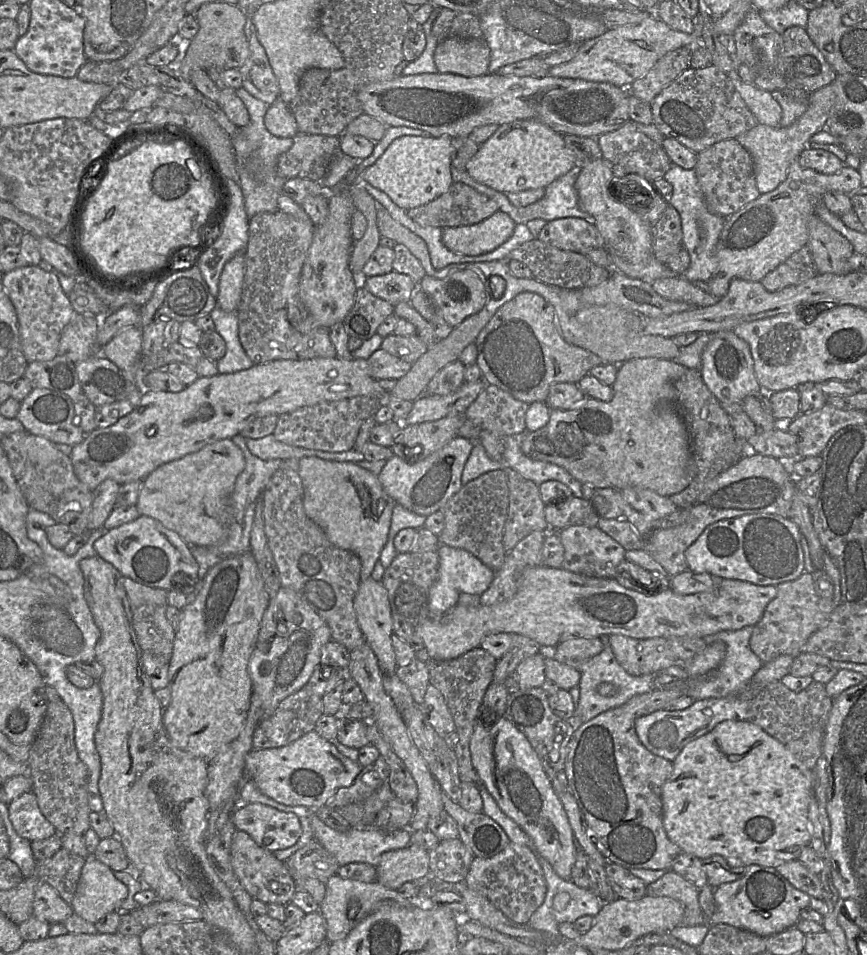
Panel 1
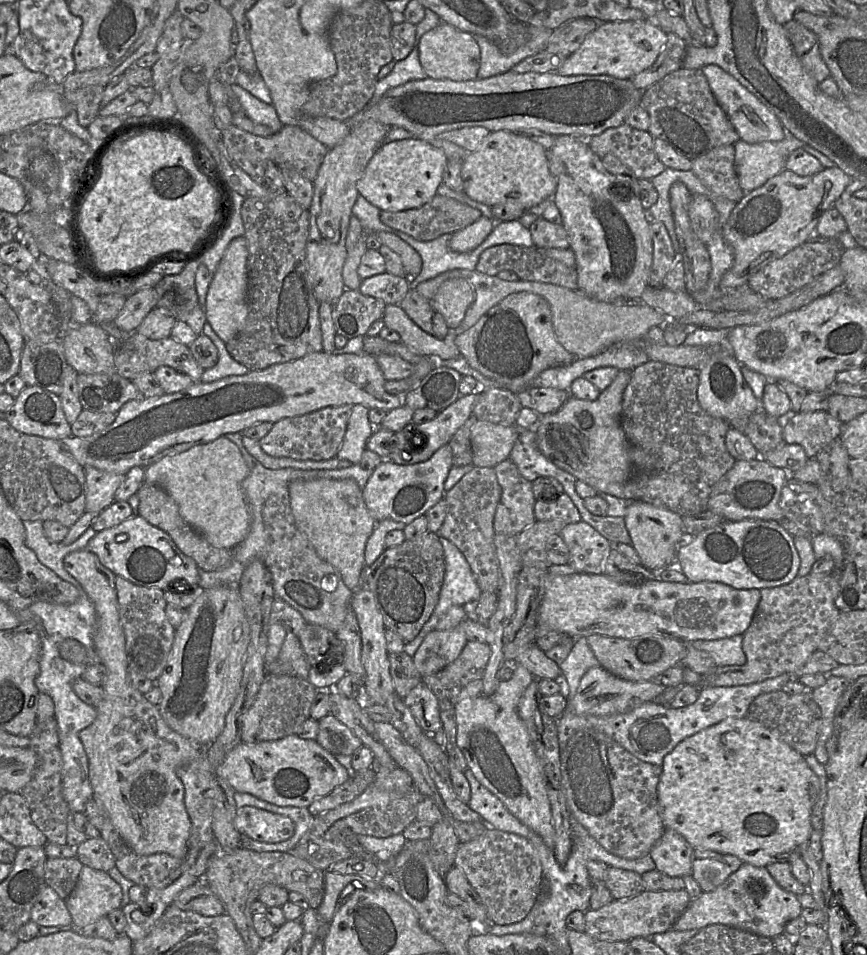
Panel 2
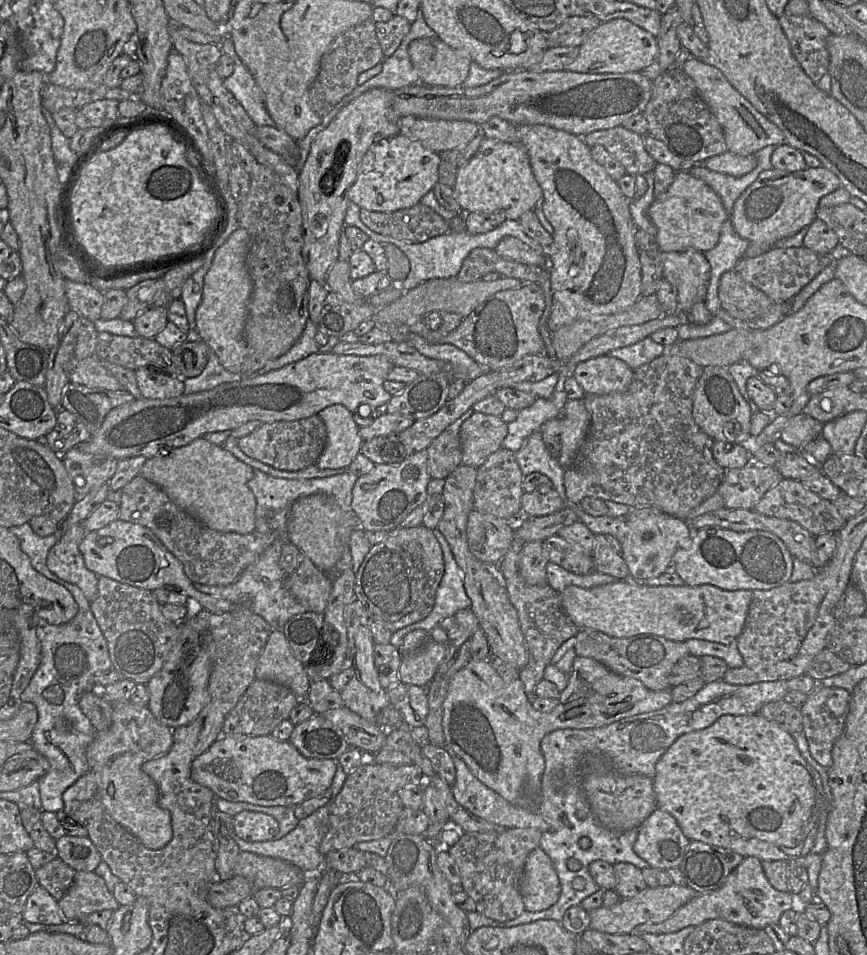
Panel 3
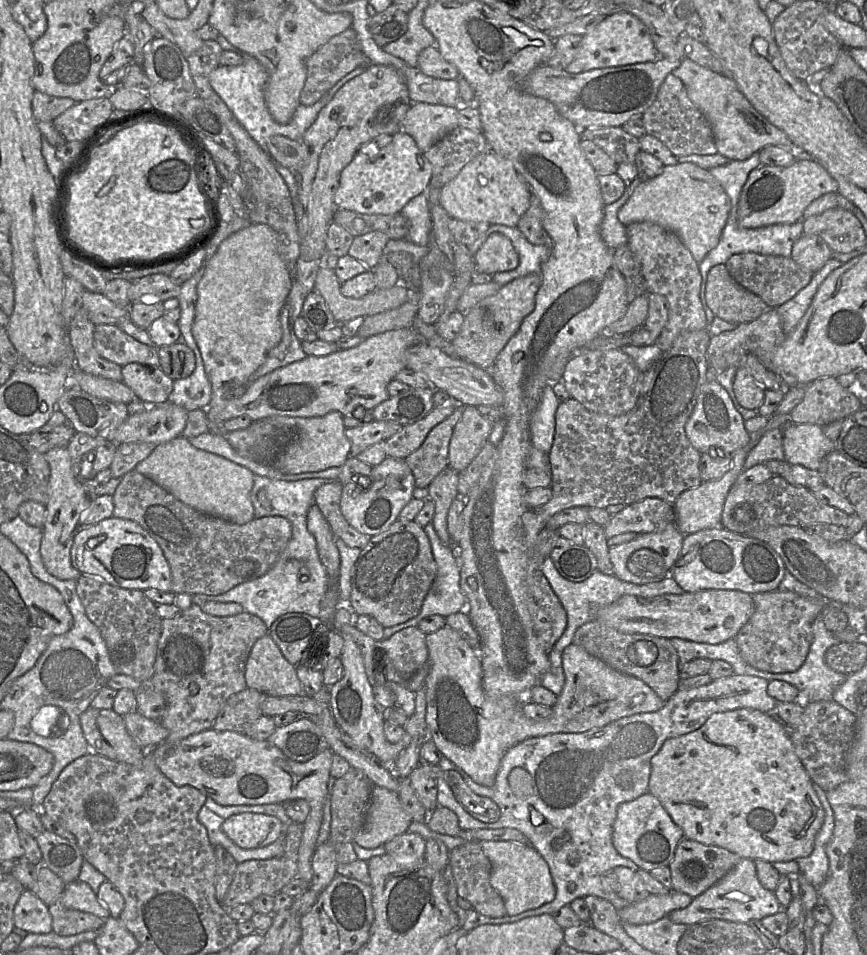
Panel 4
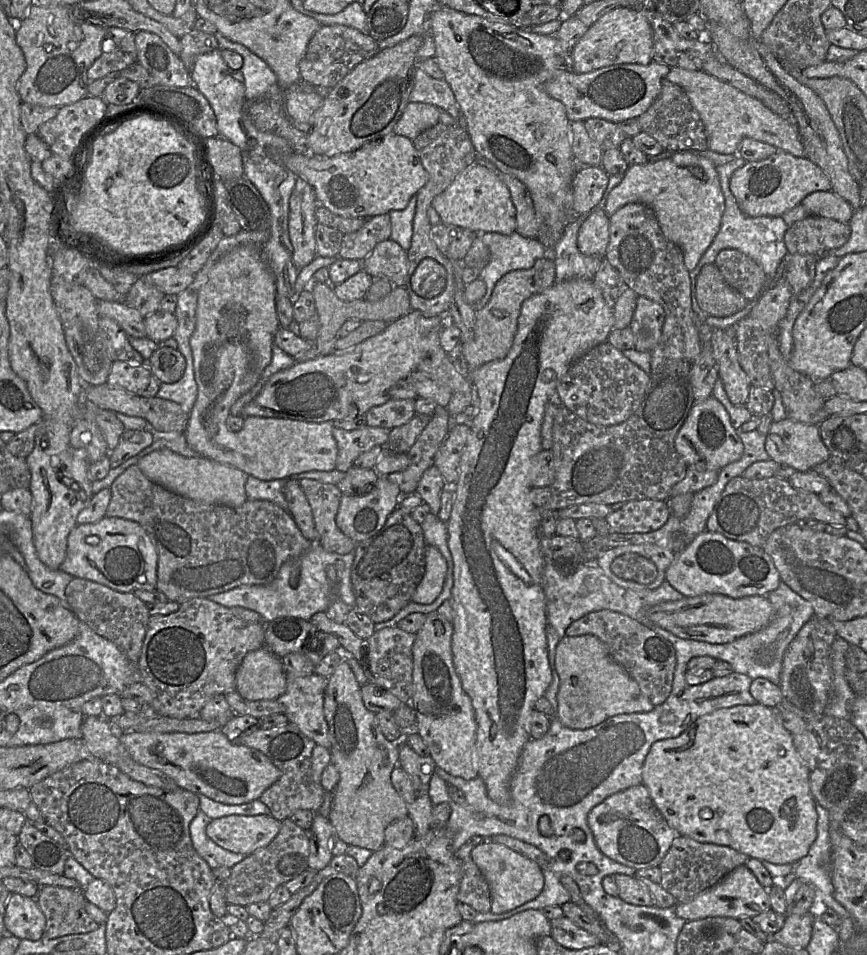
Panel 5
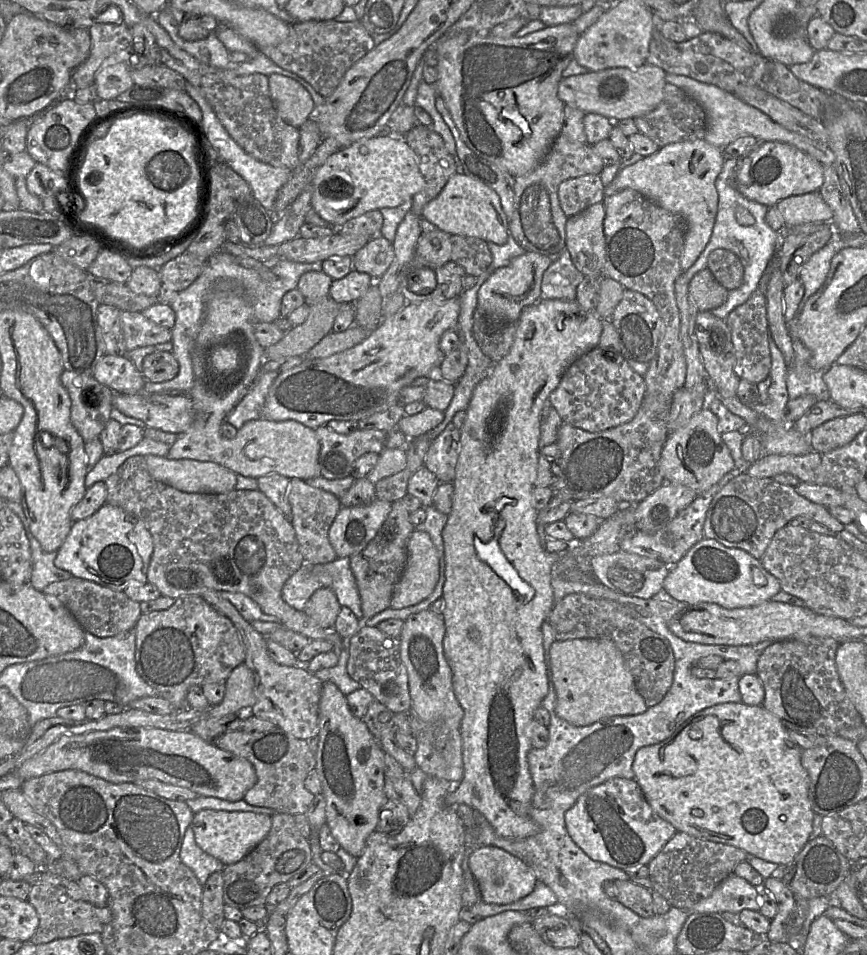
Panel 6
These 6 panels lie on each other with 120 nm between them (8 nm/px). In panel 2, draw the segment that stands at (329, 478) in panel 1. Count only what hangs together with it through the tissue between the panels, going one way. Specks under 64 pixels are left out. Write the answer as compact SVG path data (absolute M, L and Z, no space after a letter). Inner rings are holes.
M315 479L310 481L294 480L288 485L288 489L290 507L296 527L307 537L317 555L339 572L345 585L350 590L355 590L365 566L366 542L377 523L365 505L362 488L353 479Z

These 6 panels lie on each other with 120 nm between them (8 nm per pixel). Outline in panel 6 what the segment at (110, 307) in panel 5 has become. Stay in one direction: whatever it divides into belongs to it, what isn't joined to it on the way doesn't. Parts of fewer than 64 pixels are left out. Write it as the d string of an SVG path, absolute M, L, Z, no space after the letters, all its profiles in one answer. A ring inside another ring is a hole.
M121 311L120 324L127 352L171 341L170 329L148 320L141 312Z

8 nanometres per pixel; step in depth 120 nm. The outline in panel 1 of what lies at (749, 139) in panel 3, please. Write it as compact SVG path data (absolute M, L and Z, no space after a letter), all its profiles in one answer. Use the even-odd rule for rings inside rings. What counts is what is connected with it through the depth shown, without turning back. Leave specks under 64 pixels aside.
M735 70L727 75L734 83L735 88L756 117L758 124L779 127L782 109L775 96L753 84L741 80Z

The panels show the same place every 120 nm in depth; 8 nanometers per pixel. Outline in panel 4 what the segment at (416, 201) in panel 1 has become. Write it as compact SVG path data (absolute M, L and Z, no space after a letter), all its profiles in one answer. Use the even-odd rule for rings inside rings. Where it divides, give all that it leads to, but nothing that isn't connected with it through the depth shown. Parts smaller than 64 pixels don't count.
M398 131L393 135L381 135L362 145L353 160L342 170L339 186L334 196L334 204L336 209L361 214L393 215L400 213L412 198L427 192L432 169L432 164L409 134Z

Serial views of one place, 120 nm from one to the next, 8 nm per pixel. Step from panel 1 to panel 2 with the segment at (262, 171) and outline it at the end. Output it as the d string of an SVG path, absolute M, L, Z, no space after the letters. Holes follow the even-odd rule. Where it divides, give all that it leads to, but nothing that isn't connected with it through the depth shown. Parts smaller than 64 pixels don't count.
M236 84L232 85L231 89L241 106L242 113L251 121L269 127L273 134L278 133L284 127L272 105L263 103Z

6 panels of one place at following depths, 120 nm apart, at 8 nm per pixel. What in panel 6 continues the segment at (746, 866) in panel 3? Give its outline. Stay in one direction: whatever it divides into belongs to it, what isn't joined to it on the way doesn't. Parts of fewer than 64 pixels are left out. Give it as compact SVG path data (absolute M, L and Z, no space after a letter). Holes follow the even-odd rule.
M731 874L708 897L698 901L689 909L682 910L688 914L759 911L760 891L760 888L753 886L745 879Z

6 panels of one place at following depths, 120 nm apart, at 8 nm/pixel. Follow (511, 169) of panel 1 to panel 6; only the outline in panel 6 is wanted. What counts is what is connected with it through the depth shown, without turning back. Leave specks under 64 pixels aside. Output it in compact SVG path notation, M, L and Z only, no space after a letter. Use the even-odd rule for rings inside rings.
M461 171L453 174L440 194L424 206L421 217L451 235L473 236L498 245L505 244L509 237L509 220L499 195Z

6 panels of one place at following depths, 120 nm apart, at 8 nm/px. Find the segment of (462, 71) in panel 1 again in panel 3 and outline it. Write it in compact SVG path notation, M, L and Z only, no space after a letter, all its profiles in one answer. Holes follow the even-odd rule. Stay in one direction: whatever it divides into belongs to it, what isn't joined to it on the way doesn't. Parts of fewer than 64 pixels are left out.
M438 37L413 40L408 53L420 76L419 83L428 86L461 86L471 66L469 58L461 56Z

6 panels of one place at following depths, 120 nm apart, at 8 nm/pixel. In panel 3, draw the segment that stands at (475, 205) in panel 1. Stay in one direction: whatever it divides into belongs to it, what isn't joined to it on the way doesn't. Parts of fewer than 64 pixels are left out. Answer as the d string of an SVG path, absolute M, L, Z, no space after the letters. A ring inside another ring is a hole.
M421 203L412 208L387 213L361 209L360 219L378 234L412 243L422 243L450 231L447 220Z

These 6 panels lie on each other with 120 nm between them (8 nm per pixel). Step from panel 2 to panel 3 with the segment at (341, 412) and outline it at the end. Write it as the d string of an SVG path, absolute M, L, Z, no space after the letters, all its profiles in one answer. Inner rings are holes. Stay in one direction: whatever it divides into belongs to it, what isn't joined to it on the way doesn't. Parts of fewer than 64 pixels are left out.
M318 415L294 421L263 423L260 428L239 439L239 448L249 457L284 471L297 471L316 463L327 441L327 429Z

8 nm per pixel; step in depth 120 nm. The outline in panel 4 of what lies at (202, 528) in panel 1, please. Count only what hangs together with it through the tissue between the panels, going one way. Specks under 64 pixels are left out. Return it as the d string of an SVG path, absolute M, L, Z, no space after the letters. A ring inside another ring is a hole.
M182 435L154 447L135 471L151 479L185 505L234 524L246 524L254 518L250 500L254 474L222 456L194 447Z

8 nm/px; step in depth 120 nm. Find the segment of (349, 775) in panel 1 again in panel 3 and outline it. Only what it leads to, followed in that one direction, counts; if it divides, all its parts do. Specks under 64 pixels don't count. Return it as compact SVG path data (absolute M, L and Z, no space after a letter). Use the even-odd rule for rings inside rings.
M223 734L205 752L193 760L191 778L196 783L210 789L216 798L226 801L247 802L260 806L294 807L329 790L336 770L335 760L307 758L289 741L281 741L271 735Z

